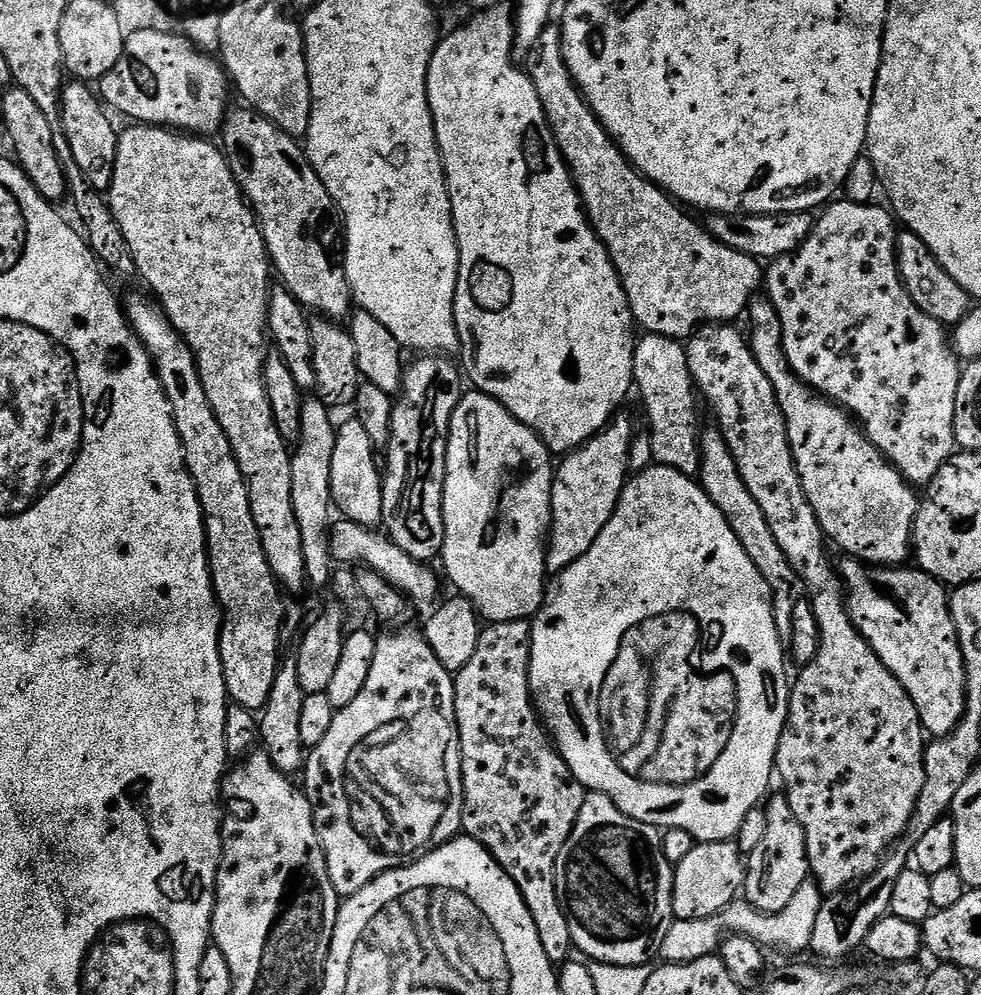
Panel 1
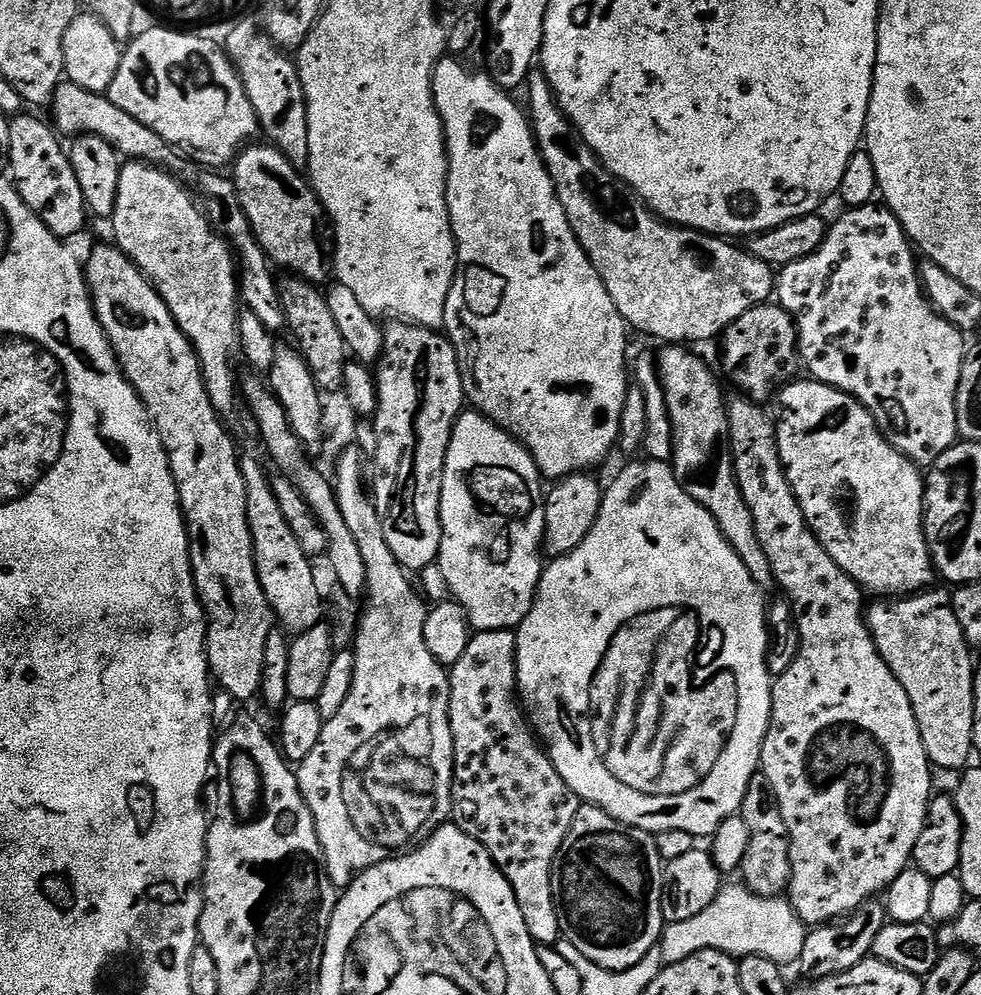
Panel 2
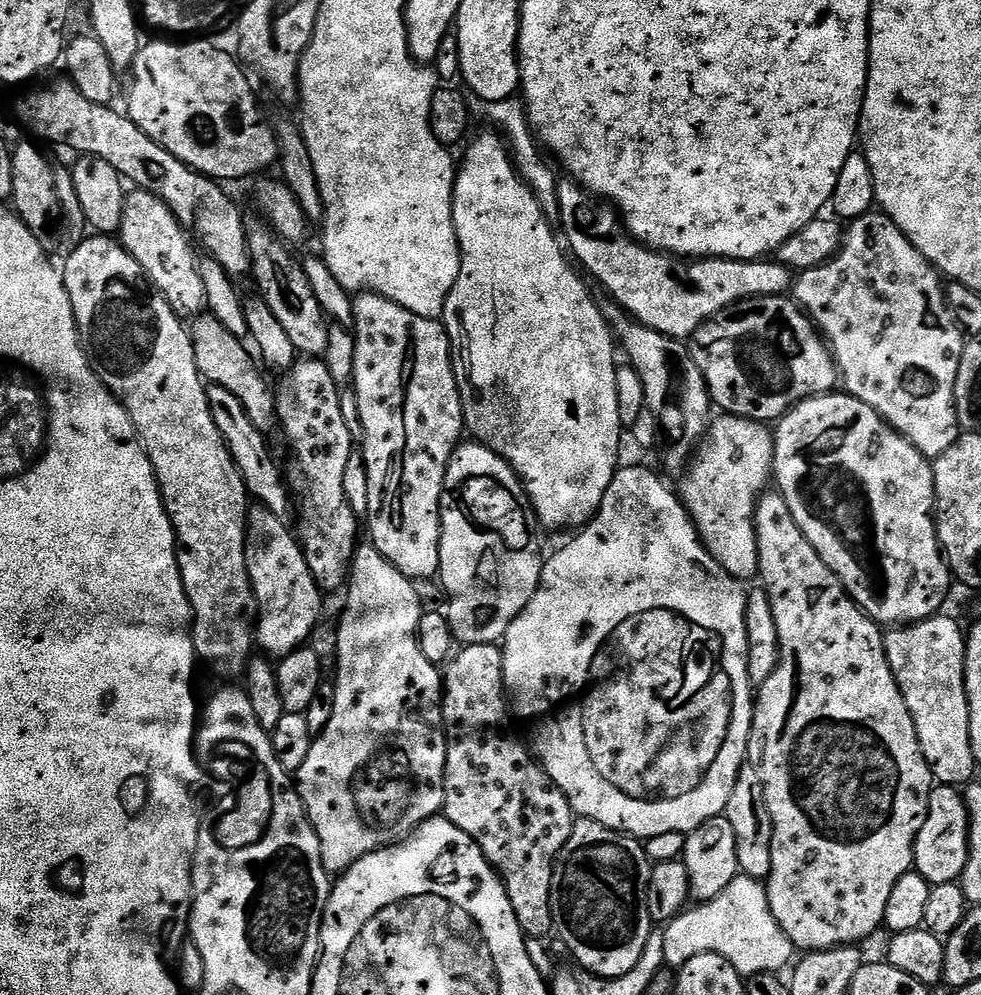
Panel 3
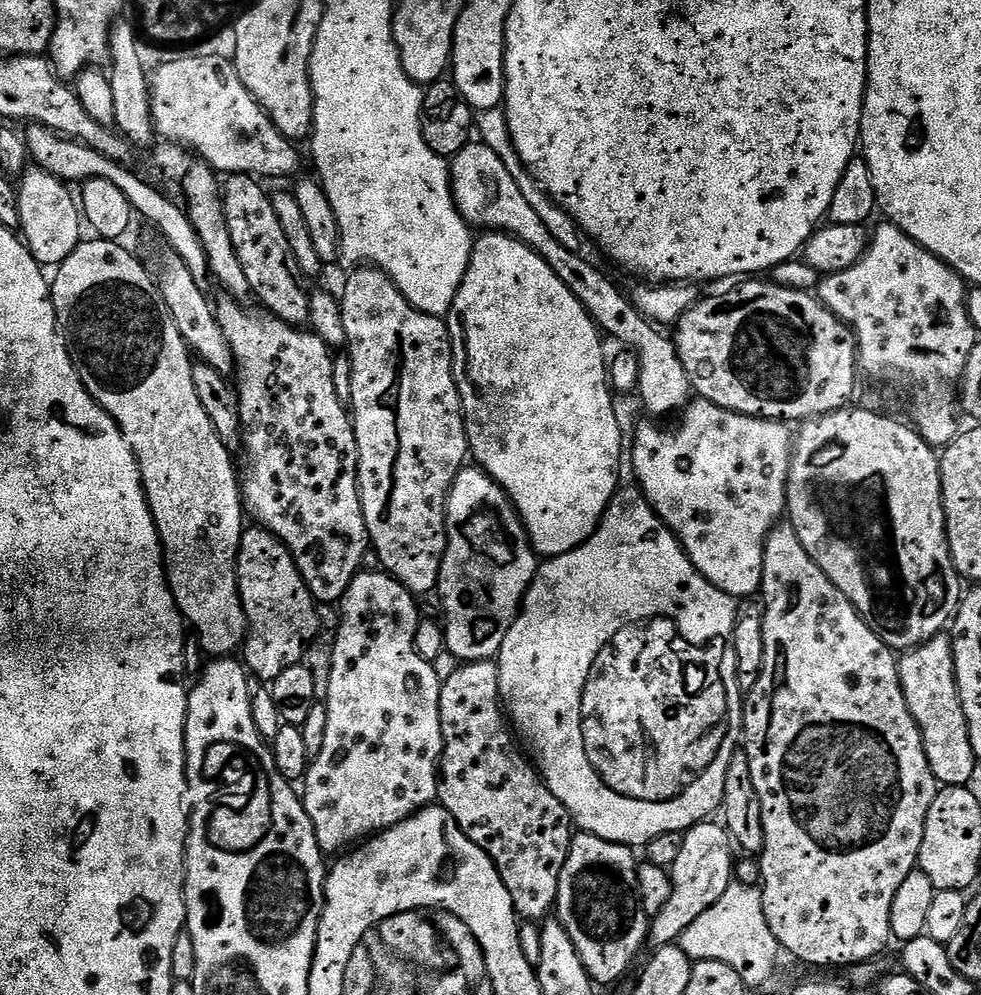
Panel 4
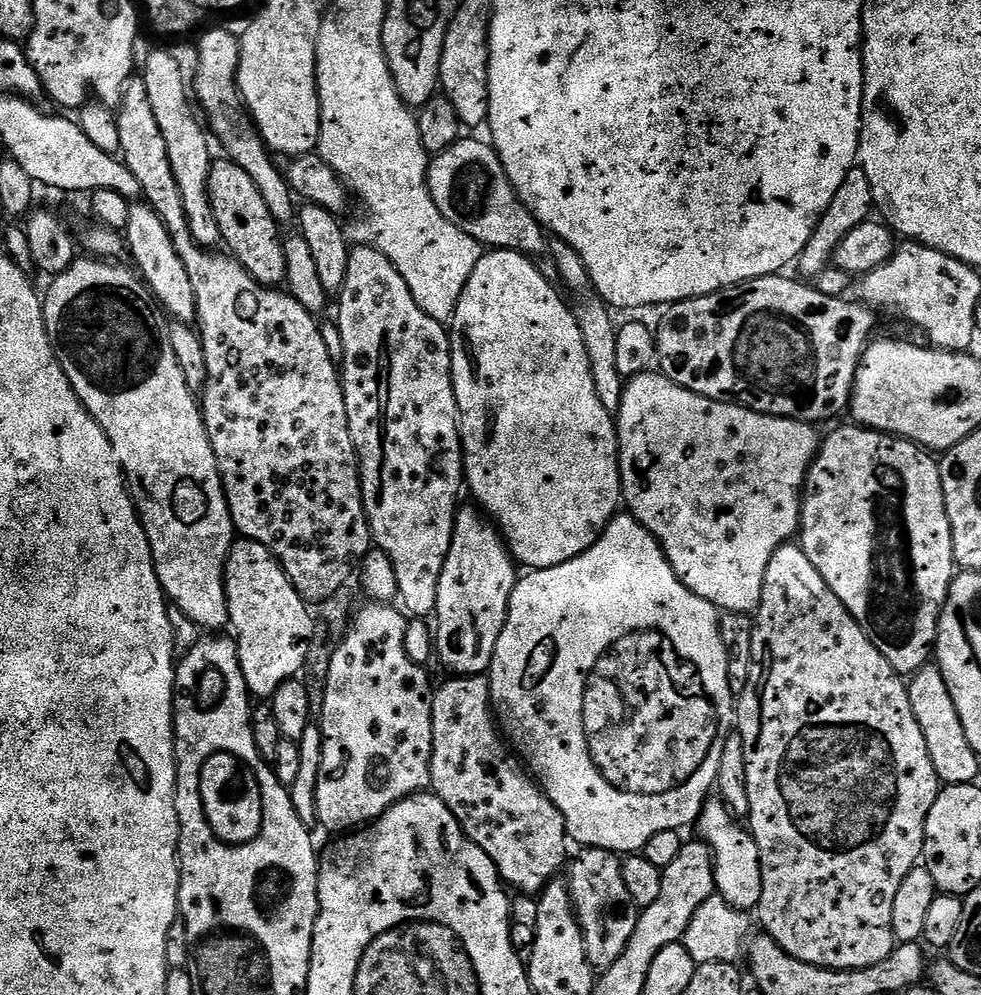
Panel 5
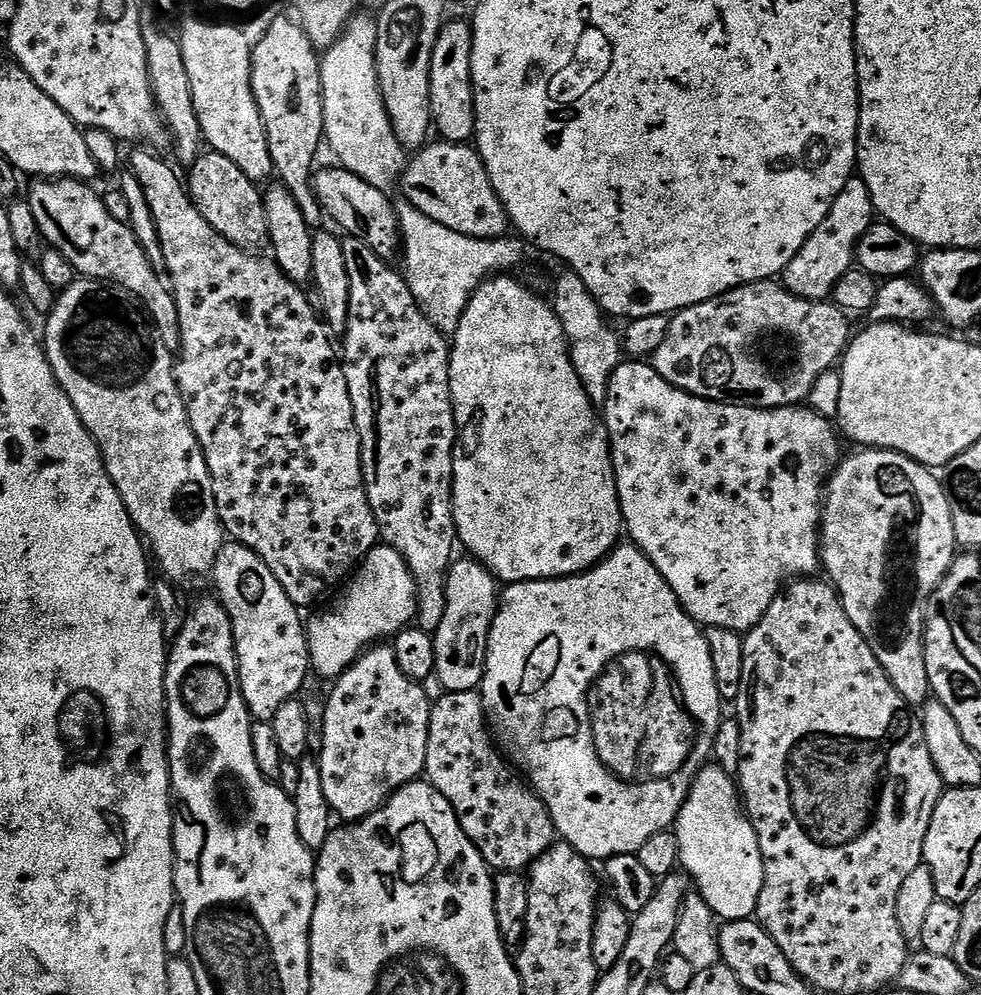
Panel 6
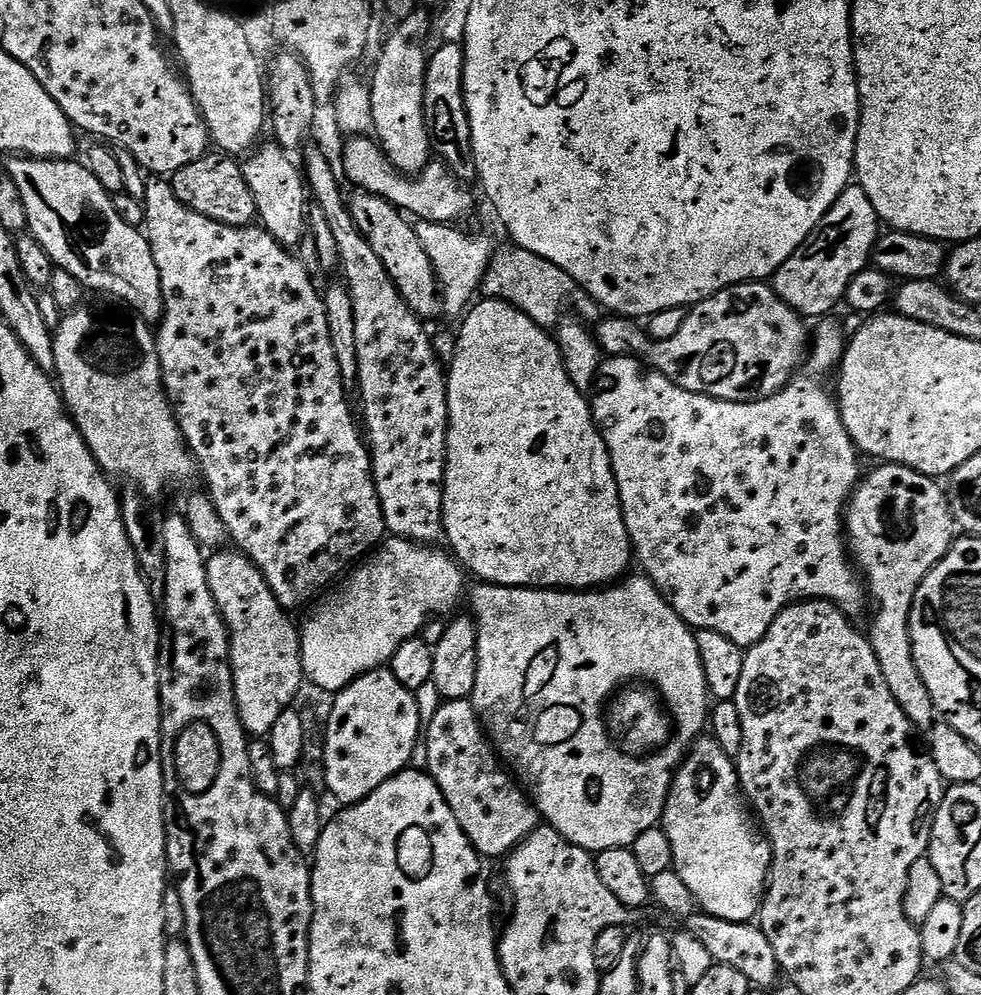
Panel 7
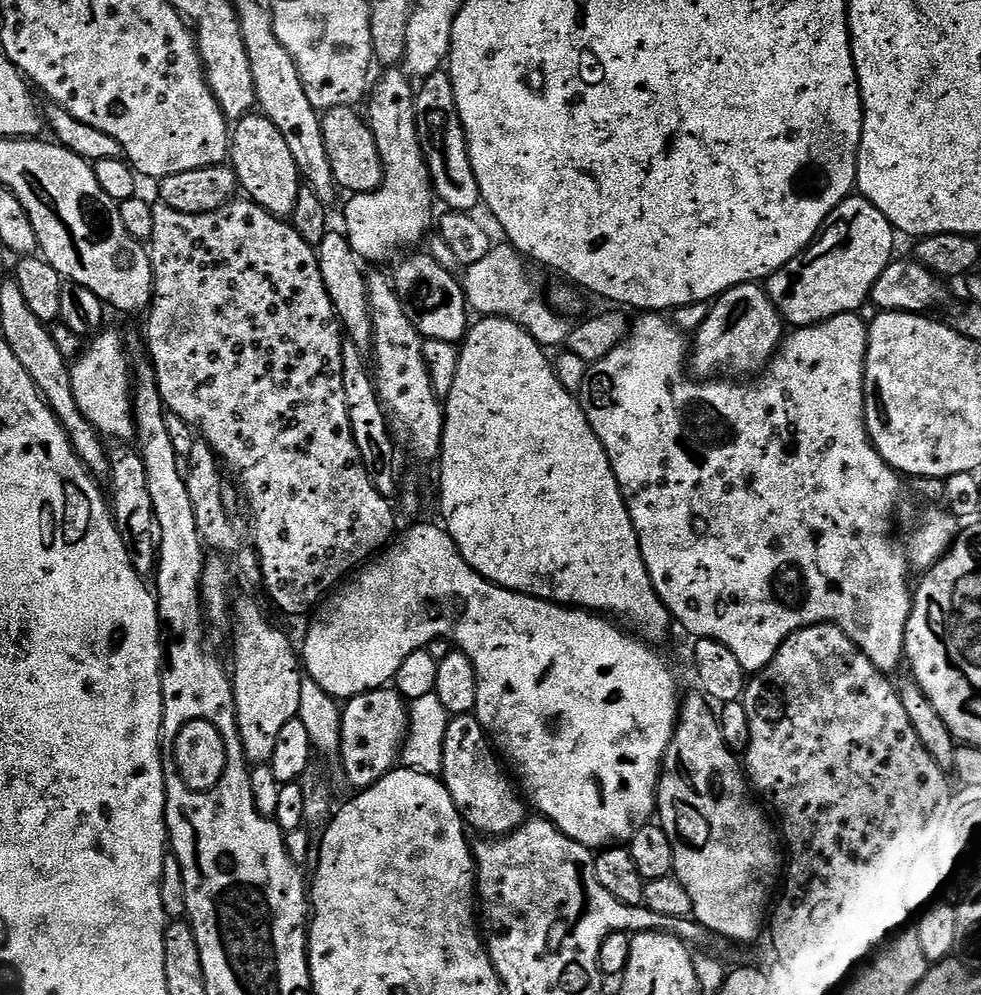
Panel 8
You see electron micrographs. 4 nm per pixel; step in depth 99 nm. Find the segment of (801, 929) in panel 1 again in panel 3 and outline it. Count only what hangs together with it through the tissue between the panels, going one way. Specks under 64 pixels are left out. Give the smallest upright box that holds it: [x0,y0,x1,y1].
[665,874,794,978]

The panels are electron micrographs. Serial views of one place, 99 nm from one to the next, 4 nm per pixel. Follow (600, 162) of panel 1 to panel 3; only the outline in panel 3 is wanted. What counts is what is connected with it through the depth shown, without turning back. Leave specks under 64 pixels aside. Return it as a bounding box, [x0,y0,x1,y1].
[557,178,793,337]

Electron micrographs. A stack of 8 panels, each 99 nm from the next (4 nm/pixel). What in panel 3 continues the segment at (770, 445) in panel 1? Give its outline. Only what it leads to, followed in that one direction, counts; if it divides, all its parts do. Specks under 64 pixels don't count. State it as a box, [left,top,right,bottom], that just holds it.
[748,490,934,953]

